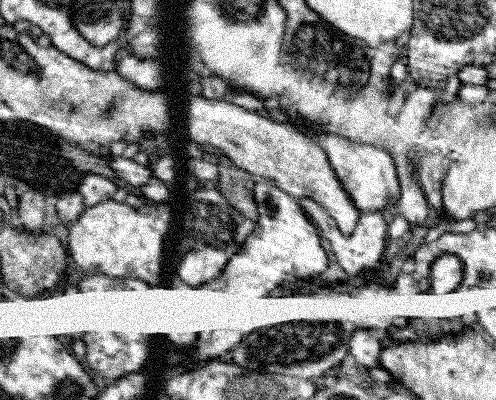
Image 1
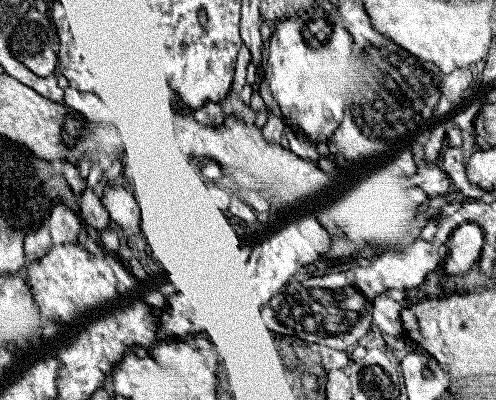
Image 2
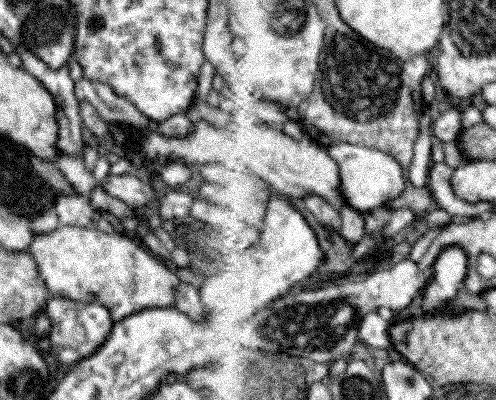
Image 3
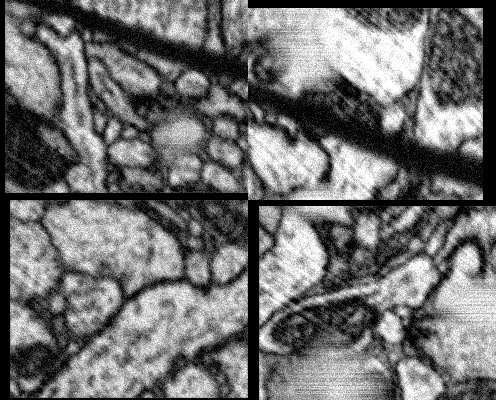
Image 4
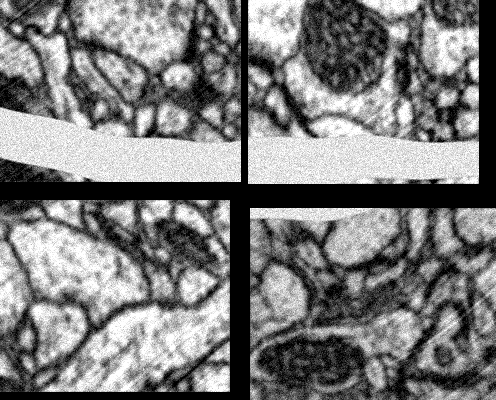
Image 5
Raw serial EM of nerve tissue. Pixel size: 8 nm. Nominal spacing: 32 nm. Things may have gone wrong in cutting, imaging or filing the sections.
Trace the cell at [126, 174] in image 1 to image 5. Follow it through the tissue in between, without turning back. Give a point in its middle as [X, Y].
[123, 213]

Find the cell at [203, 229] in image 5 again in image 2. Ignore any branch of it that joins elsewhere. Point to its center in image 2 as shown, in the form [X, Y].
[241, 210]

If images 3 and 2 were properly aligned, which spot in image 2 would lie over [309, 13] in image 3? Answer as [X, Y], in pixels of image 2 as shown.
[336, 21]

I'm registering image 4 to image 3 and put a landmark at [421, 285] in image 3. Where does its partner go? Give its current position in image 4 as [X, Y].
[436, 281]

